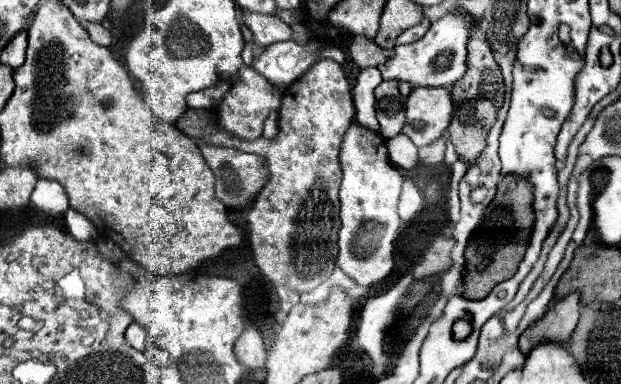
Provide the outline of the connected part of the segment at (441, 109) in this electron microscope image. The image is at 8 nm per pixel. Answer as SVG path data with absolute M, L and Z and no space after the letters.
M415 88L407 98L407 126L403 134L407 134L415 146L427 146L437 140L449 126L453 118L453 100L447 88Z

